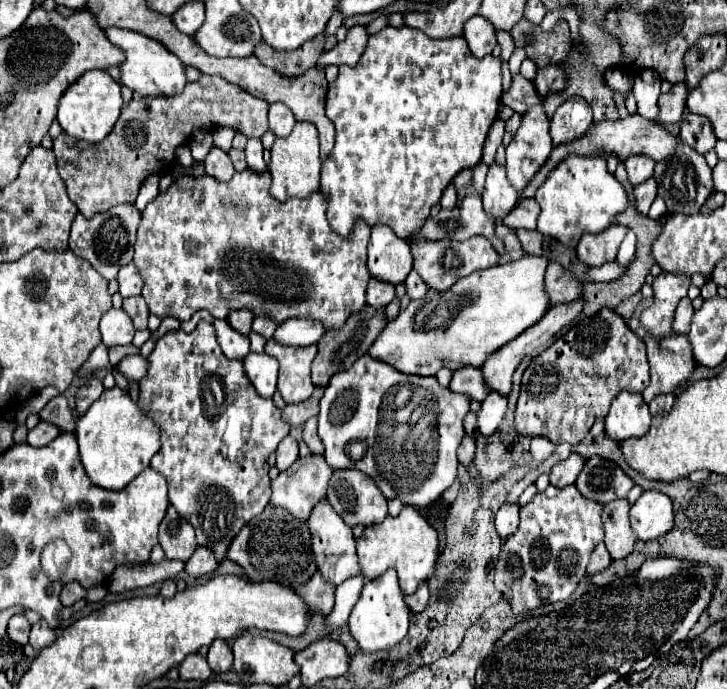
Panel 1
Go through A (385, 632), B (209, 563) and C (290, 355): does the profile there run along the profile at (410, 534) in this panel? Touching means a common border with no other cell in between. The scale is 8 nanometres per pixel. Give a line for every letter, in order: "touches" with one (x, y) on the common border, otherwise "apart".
A: touches (396, 576)
B: apart
C: apart

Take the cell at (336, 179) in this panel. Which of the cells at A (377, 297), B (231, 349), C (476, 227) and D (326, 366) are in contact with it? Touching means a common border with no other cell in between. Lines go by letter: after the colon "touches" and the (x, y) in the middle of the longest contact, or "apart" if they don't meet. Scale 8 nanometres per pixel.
A: apart
B: apart
C: touches (420, 228)
D: apart

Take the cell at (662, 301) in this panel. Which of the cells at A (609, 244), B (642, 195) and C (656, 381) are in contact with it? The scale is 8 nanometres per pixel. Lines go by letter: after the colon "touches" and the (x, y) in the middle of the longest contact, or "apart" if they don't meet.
A: apart
B: apart
C: touches (659, 336)

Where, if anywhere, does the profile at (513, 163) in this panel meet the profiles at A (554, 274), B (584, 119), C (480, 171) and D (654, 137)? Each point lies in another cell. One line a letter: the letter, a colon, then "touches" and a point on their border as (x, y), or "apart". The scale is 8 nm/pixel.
A: apart
B: touches (550, 134)
C: apart
D: touches (537, 171)

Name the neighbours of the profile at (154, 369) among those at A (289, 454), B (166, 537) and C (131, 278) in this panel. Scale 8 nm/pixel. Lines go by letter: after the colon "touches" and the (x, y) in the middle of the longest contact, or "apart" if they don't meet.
A: touches (280, 441)
B: touches (187, 521)
C: apart

